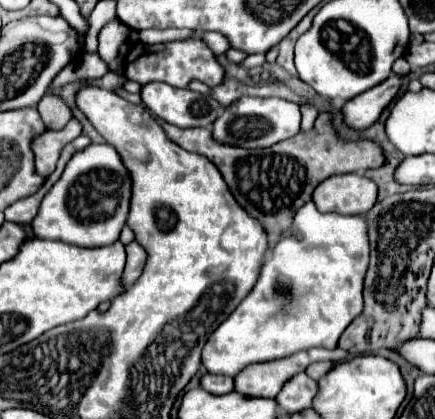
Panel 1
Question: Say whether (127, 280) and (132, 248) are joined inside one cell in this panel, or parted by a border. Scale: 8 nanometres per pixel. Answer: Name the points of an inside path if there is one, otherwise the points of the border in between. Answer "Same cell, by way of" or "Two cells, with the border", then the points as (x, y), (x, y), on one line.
Same cell, by way of (133, 263)

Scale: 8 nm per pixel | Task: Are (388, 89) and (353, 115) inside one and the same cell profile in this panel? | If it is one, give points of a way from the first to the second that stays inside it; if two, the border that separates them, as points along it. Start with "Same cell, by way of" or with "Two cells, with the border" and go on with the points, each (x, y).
Same cell, by way of (372, 105)

